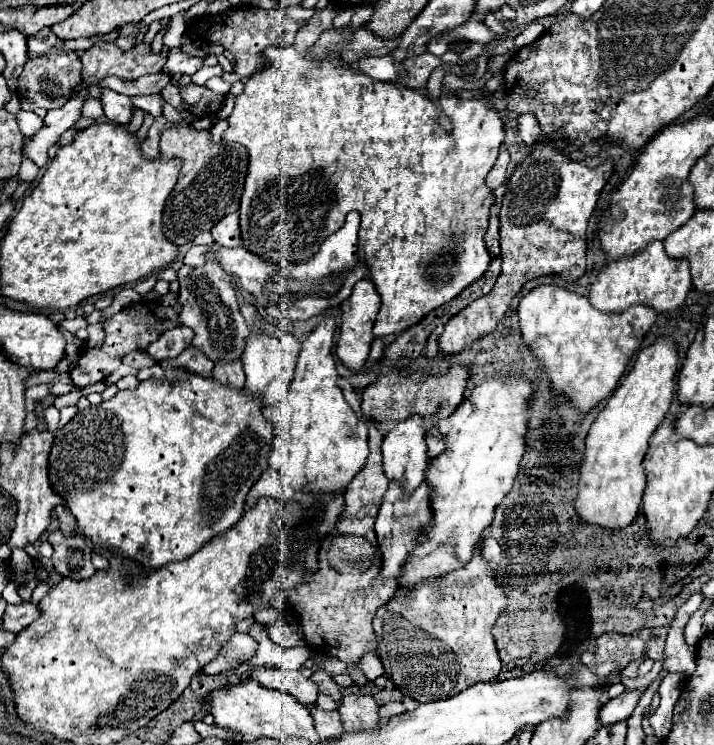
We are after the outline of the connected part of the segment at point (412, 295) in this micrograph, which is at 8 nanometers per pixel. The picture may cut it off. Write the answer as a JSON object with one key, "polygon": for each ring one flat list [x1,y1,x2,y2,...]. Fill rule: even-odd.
{"polygon":[[269,47,267,63,269,65,263,71,259,71,259,75,253,75,245,83,245,91,235,97,233,113,227,119,229,127,223,133,223,141,241,143,249,153,245,189,241,193,241,203,239,203,239,227,241,227,241,241,243,241,241,247,245,247,249,253,253,253,265,261,273,261,273,263,281,263,281,265,303,263,317,253,319,245,329,235,333,235,335,231,339,231,343,227,343,221,349,211,359,211,359,215,361,215,359,263,367,265,367,269,369,269,367,279,375,285,375,289,381,295,381,309,379,309,379,315,377,315,377,321,373,327,375,337,397,335,397,333,417,325,433,309,455,299,465,287,469,287,473,281,477,281,485,275,485,271,491,263,491,255,485,247,483,235,487,231,489,209,495,203,493,191,485,185,485,177,491,171,491,167,495,165,499,147,505,137,503,121,497,117,497,113,493,113,487,107,489,93,481,101,463,101,463,99,457,99,455,93,441,95,441,101,439,101,441,109,447,113,447,117,453,123,453,135,445,135,445,131,441,129,441,125,437,121,439,109,429,101,429,97,419,95,417,91,401,87,401,85,375,81,369,75,365,75,363,71,359,71,357,65,345,65,345,67,333,65,329,55,325,55,321,63,315,63,313,59,309,59,305,55,299,55,293,47,275,47,275,49]]}

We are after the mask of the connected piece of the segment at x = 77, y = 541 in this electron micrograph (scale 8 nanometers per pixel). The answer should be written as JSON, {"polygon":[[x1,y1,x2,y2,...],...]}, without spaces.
{"polygon":[[57,531,49,535,53,545,53,569,61,577,75,581,87,581,93,577,95,567,91,563,91,547,81,537,61,537]]}

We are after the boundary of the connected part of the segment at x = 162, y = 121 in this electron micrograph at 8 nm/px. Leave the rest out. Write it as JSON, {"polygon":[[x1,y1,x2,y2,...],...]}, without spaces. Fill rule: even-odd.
{"polygon":[[161,115,149,127,149,133,147,133,147,137,143,139,143,145,141,145,143,159,157,159,159,157,159,135,161,135,165,125,167,125,167,119],[147,153,149,153,149,157,147,157]]}

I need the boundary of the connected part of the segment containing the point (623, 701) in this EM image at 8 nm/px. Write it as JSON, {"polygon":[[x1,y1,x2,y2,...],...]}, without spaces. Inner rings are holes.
{"polygon":[[625,691,625,695,619,695,617,699,611,699,607,705,601,707,599,723,607,727,607,725,613,725,617,721,625,721,633,713,639,699,641,699,639,691]]}

